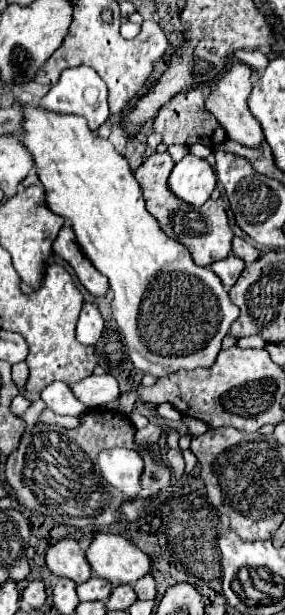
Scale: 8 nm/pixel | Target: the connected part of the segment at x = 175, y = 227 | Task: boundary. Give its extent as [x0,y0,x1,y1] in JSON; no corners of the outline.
[135,153,233,267]

